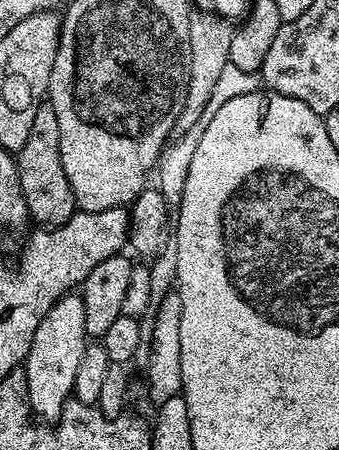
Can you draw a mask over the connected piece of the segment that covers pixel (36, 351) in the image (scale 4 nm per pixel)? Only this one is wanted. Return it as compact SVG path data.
M80 294L59 298L59 302L55 302L55 306L47 310L43 322L39 322L35 329L35 338L31 338L31 350L23 365L29 411L34 417L45 422L55 422L60 418L61 411L65 409L65 401L73 396L75 369L83 358L86 343L83 298Z

